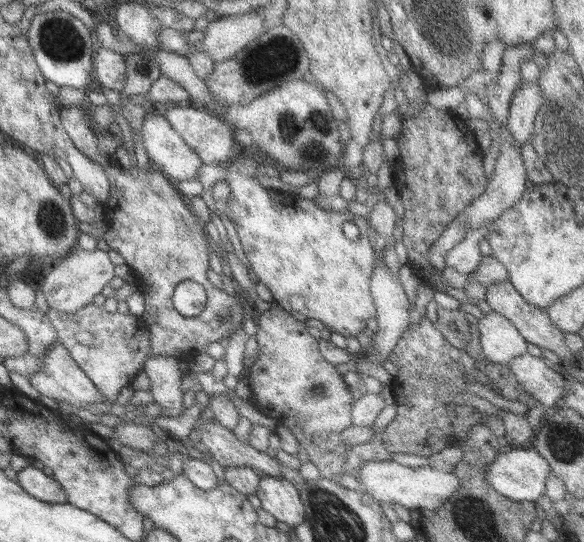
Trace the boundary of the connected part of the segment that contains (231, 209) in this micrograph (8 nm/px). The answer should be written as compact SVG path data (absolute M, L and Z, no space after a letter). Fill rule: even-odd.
M245 151L241 156L236 156L235 159L223 164L225 169L225 178L223 178L223 183L227 183L227 189L229 189L229 196L227 196L227 200L224 202L224 207L226 208L226 217L233 224L233 228L237 232L237 237L239 238L243 253L247 258L247 265L249 265L248 269L251 269L257 277L257 283L265 285L265 287L271 293L271 297L276 304L286 311L291 317L297 319L297 321L304 322L305 319L317 319L317 321L321 321L324 326L327 326L332 332L339 333L339 335L343 335L343 337L356 337L358 332L363 331L365 325L372 325L372 321L375 317L375 309L374 303L372 302L372 297L370 295L370 291L368 288L370 274L373 271L374 267L374 250L372 249L372 245L368 240L368 225L366 219L357 214L350 213L348 211L339 211L338 213L335 211L324 211L323 209L319 209L319 207L314 206L311 201L303 200L299 198L297 195L293 193L289 193L281 190L272 190L271 188L265 188L255 180L255 173L257 173L257 164L253 162L254 160L251 157L249 151ZM351 222L355 224L358 229L357 239L351 240L345 237L341 227L343 223ZM291 295L298 295L303 299L303 303L305 305L304 311L295 312L291 309L291 305L289 305L289 297Z

